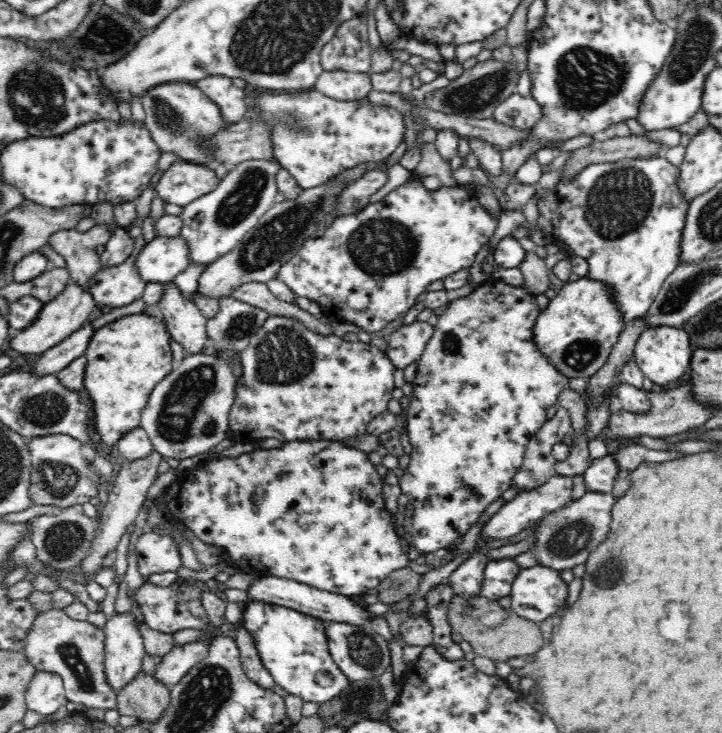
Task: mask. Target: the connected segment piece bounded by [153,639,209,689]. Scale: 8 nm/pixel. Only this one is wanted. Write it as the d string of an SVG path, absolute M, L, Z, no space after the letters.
M206 639L176 646L162 657L162 662L153 672L153 677L162 686L172 689L191 671L192 667L196 667L207 658L208 651L209 643Z

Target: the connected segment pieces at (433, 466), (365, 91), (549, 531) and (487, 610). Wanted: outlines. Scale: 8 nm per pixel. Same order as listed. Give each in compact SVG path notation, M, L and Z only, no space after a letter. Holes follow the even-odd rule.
M492 279L478 285L469 295L452 300L448 307L439 311L433 320L435 332L417 362L416 378L412 384L413 395L408 409L409 425L407 426L407 435L412 445L413 453L410 456L411 459L406 475L399 479L402 494L405 494L409 502L414 506L414 512L411 516L414 524L412 524L409 539L420 552L435 552L439 549L448 549L450 542L467 534L480 518L482 511L509 489L510 479L522 466L525 448L528 446L529 440L549 419L546 417L546 408L552 405L556 406L558 404L558 394L568 386L568 378L560 374L556 368L550 366L549 361L545 359L545 356L533 343L534 324L536 324L540 308L531 298L532 294L523 286L515 287Z
M325 71L318 78L314 90L326 98L347 102L347 100L363 100L368 97L372 91L372 84L368 75Z
M587 491L577 501L568 502L562 509L558 509L544 516L540 520L540 527L530 536L537 536L537 547L530 552L536 556L542 566L562 571L573 569L575 566L586 563L590 556L609 538L612 525L612 508L614 508L615 498L610 493Z
M455 596L450 603L450 612L448 612L448 621L453 632L458 632L462 635L463 640L472 645L476 656L492 659L495 663L508 662L515 657L528 657L536 655L538 650L542 650L544 645L544 636L540 631L540 626L530 620L520 618L512 614L502 622L502 626L494 626L490 622L492 610L496 610L496 601L490 601L485 597L475 597L474 599L462 599ZM494 626L494 628L492 628Z

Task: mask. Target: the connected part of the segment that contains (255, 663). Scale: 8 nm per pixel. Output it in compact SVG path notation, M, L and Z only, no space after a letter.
M241 621L237 626L235 641L238 643L239 659L245 675L260 688L273 690L275 685L274 679L264 665L262 665L262 661L260 661L260 657L258 657L258 653L254 648L253 640L244 630L244 627L241 626Z

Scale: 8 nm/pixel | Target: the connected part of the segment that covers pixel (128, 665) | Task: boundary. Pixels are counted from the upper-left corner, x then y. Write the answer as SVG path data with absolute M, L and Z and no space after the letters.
M114 614L107 620L103 633L105 679L118 695L140 674L146 654L143 637L128 615Z

